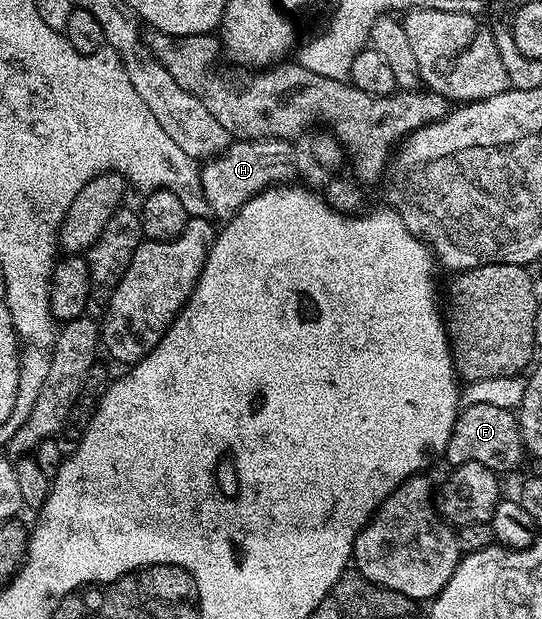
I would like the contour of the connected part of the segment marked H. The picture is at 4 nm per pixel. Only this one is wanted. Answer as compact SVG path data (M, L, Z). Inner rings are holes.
M240 140L229 144L225 152L207 161L200 169L200 191L206 198L211 215L231 218L242 205L250 202L252 196L285 183L292 172L292 156L288 153L288 147L287 143L278 140Z

